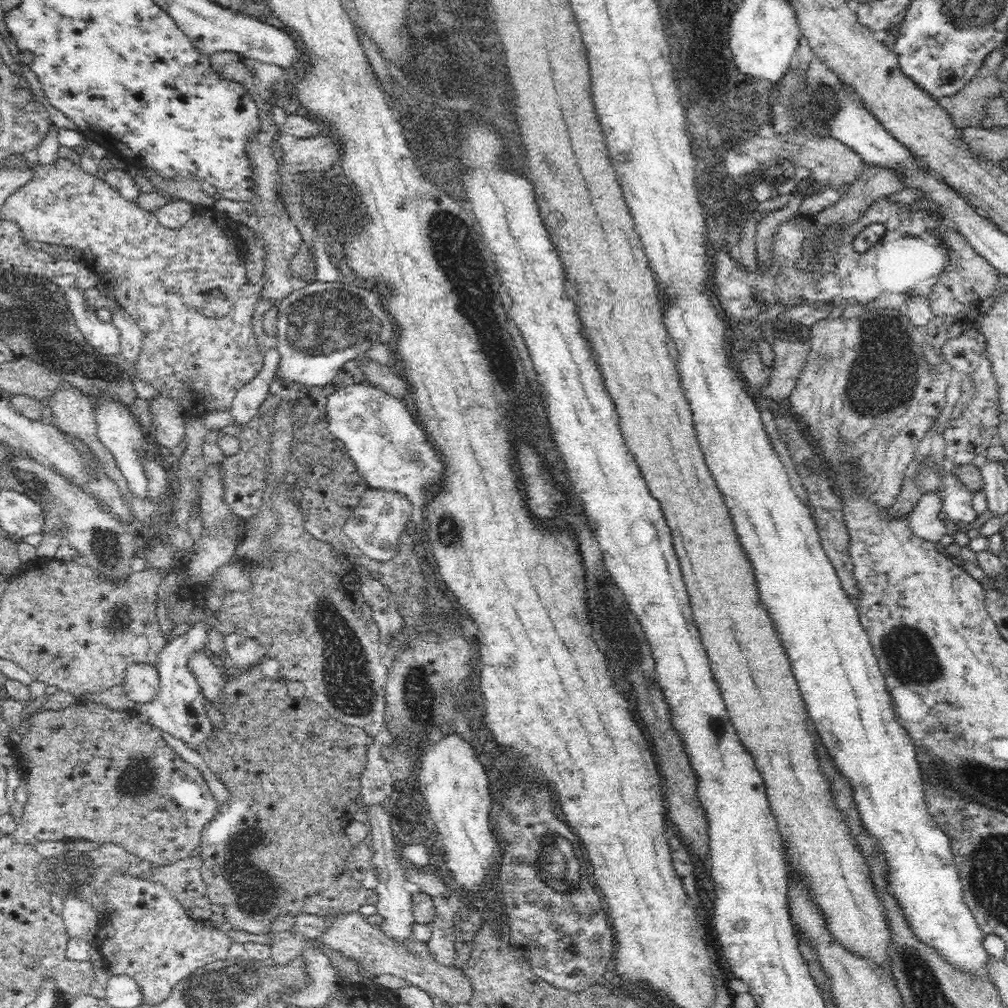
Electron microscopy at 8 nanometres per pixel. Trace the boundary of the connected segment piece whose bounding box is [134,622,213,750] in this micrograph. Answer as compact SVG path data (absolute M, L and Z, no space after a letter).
M196 622L188 632L182 636L176 636L164 646L164 650L156 658L156 669L158 669L158 679L160 679L160 691L153 699L153 702L147 704L136 703L134 710L138 712L139 717L146 723L161 728L184 742L188 748L198 750L200 744L206 744L208 736L212 734L212 724L208 719L206 708L204 708L205 696L203 690L197 684L196 677L188 668L190 656L198 654L200 650L208 651L208 635L211 632L211 626L206 622Z

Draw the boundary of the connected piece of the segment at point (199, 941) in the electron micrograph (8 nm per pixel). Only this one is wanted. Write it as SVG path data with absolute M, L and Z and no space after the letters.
M114 874L106 884L106 908L110 922L109 929L100 929L96 936L96 946L102 953L104 965L110 974L124 974L131 976L138 984L142 993L143 1004L160 1004L164 1002L178 982L190 976L194 970L202 968L216 960L222 960L229 955L228 950L234 942L226 932L212 928L195 913L189 913L176 900L176 897L167 891L161 883L146 880L129 874Z

